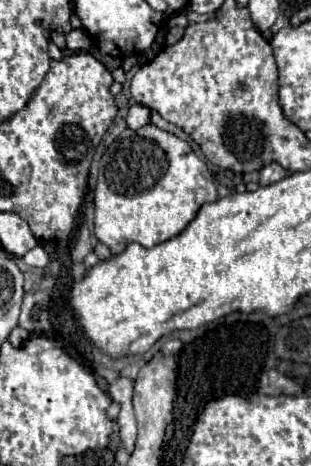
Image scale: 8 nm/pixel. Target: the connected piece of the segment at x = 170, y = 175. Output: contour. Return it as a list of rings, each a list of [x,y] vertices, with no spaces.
[[[146,124],[138,130],[126,128],[102,156],[98,184],[94,190],[94,206],[96,206],[94,234],[100,242],[104,242],[112,250],[112,254],[122,252],[130,242],[138,242],[144,248],[152,248],[180,234],[186,228],[186,224],[196,216],[200,206],[214,200],[216,200],[216,184],[206,164],[192,152],[186,140],[154,124]]]

